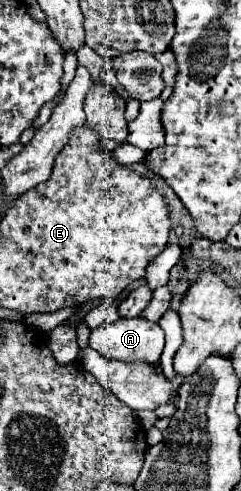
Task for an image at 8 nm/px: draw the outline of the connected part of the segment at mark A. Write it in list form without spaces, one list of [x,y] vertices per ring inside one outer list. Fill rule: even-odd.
[[[116,319],[112,323],[104,323],[90,333],[90,347],[100,351],[102,355],[118,361],[146,361],[158,363],[164,349],[164,331],[158,323],[148,319]]]

